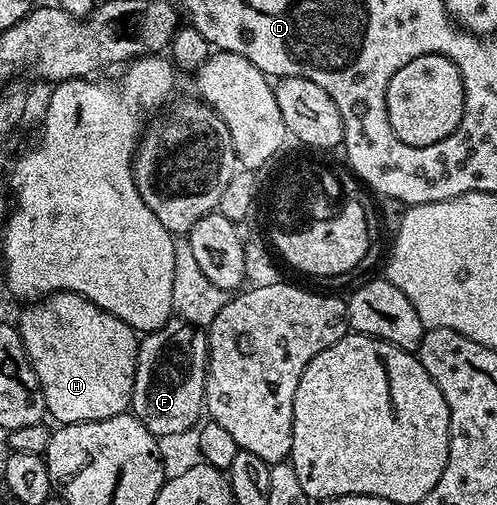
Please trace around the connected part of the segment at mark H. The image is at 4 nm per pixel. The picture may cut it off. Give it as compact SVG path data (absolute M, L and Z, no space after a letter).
M66 291L46 294L42 299L32 300L24 309L27 310L17 320L17 328L39 380L50 420L59 425L76 425L109 419L130 410L140 343L136 330L87 297Z

